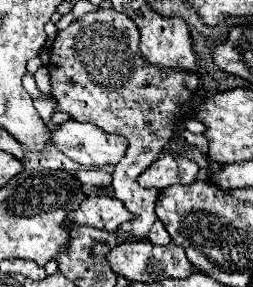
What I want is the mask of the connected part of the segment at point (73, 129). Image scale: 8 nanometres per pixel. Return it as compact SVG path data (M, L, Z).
M63 121L55 129L51 129L49 139L51 145L55 145L69 159L89 167L119 163L127 149L125 137L105 133L93 123Z

